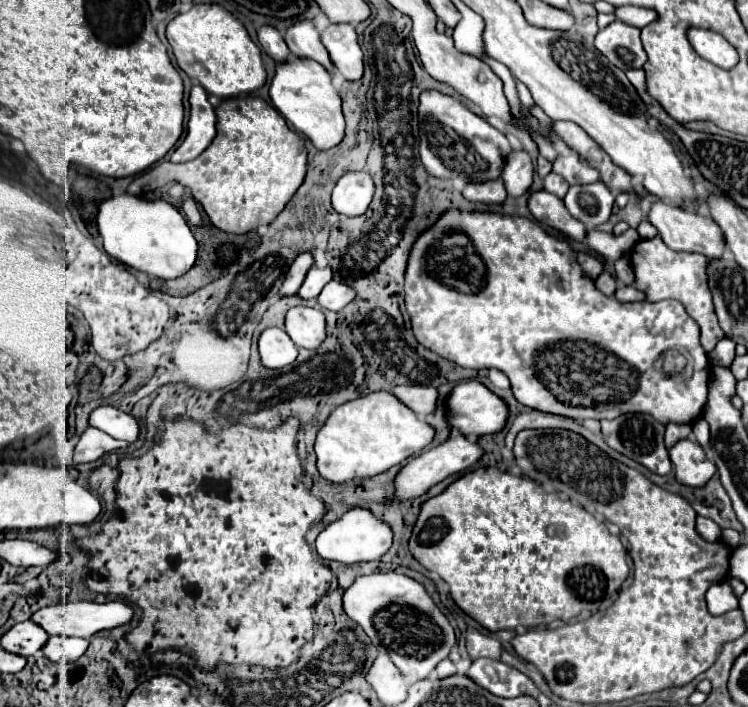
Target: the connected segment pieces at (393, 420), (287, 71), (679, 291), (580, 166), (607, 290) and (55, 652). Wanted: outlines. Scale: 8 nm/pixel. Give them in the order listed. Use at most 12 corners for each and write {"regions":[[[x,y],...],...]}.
{"regions":[[[393,393],[337,407],[317,433],[321,477],[373,477],[435,429]],[[321,63],[275,67],[273,107],[317,149],[341,143],[341,97]],[[661,237],[629,251],[645,301],[675,299],[701,327],[707,353],[725,337],[705,255]],[[575,153],[559,155],[553,171],[569,185],[593,183],[597,169]],[[603,271],[595,279],[595,287],[605,293],[615,293],[615,277]],[[49,637],[43,653],[55,663],[71,663],[87,651],[79,637]]]}

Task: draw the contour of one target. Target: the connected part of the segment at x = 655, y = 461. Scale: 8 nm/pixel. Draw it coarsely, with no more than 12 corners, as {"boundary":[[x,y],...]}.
{"boundary":[[645,413],[603,419],[605,443],[657,475],[671,471],[665,425]]}

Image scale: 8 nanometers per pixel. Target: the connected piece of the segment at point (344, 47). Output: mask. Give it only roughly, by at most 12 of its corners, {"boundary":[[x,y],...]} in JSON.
{"boundary":[[349,23],[327,25],[321,43],[345,79],[363,75],[363,53]]}

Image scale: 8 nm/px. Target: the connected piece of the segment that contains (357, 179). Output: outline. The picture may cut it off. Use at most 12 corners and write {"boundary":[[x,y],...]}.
{"boundary":[[367,171],[345,173],[333,189],[333,209],[363,215],[373,199]]}

